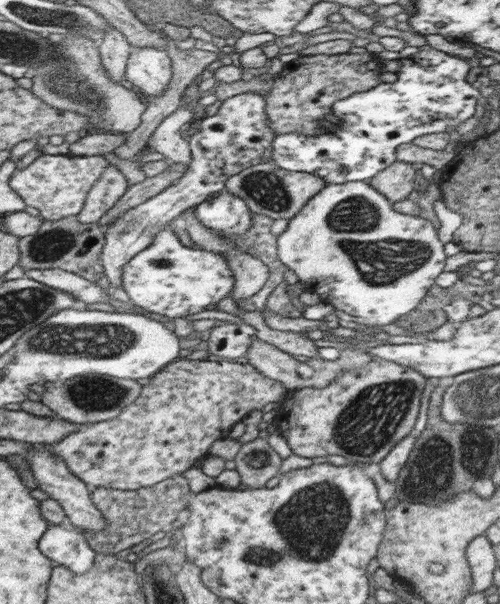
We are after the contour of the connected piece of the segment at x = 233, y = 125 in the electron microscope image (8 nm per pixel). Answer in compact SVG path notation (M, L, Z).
M240 93L226 99L214 117L203 116L200 131L190 137L192 158L186 173L158 195L124 212L107 229L100 262L112 285L123 285L123 267L152 244L152 238L162 228L168 227L171 220L178 219L182 213L202 203L210 194L225 190L225 181L242 172L243 168L272 161L276 135L268 127L265 106L264 97L259 93Z

